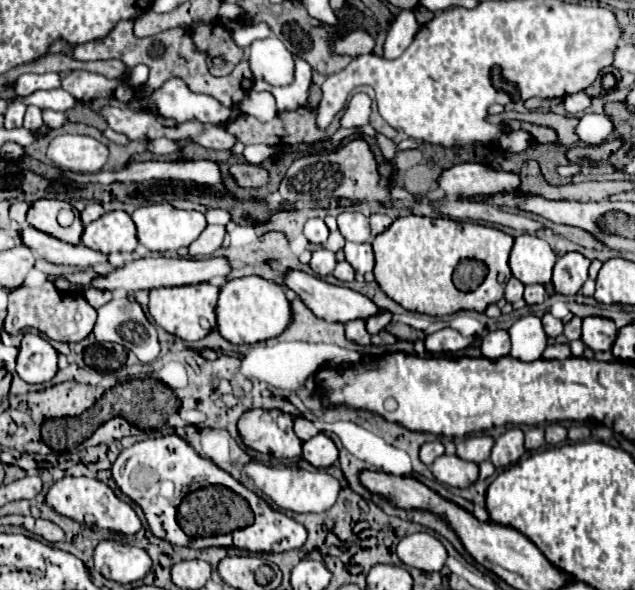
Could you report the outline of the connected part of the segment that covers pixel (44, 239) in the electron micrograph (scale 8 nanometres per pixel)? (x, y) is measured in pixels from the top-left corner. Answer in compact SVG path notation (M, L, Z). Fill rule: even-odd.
M28 227L22 231L22 241L24 245L28 245L30 249L34 249L34 253L38 257L44 257L46 261L52 263L60 263L60 265L80 265L80 267L92 267L96 263L106 261L106 255L94 249L80 245L70 245L64 243L60 239L52 239L50 235L36 231L34 227Z

